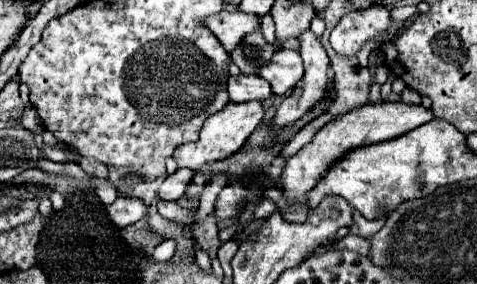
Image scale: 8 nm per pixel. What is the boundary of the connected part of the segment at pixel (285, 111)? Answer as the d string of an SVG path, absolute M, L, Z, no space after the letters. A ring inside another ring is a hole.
M307 29L297 37L299 41L299 53L305 63L305 75L295 85L293 93L281 103L277 109L277 115L273 119L273 133L279 133L285 125L295 123L301 119L313 105L317 105L325 91L329 81L329 57L319 41L319 37Z

